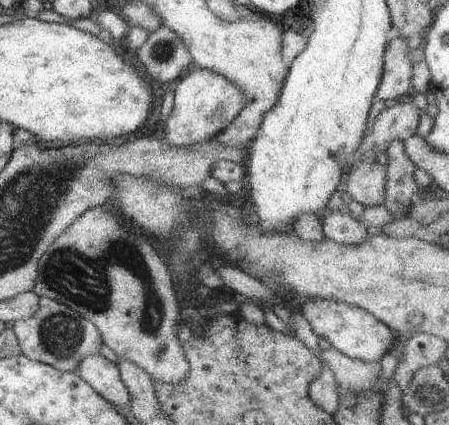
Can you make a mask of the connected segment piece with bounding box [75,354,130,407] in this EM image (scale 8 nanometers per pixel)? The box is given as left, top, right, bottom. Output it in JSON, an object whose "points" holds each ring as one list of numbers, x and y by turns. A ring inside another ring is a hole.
{"points":[[101,354,85,356,75,373,113,405,129,406,130,395,116,364]]}

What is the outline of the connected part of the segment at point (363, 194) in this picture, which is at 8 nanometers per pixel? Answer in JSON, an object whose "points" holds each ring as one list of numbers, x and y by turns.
{"points":[[363,159,354,162,347,170,346,188,352,200,364,207,385,204,386,168,380,163,370,163]]}

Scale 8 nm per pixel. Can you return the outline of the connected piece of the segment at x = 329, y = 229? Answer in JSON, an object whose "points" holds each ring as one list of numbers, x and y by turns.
{"points":[[327,210,321,217,321,223,325,237,338,244,360,244,369,237,366,226,351,217,347,211]]}

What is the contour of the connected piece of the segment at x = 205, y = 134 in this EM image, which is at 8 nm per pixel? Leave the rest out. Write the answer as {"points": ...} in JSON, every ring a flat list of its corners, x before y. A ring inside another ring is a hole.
{"points":[[196,67,173,83,174,105,165,127,168,144,187,147,204,143,221,133,240,114,245,105,243,92,230,79,204,67]]}

